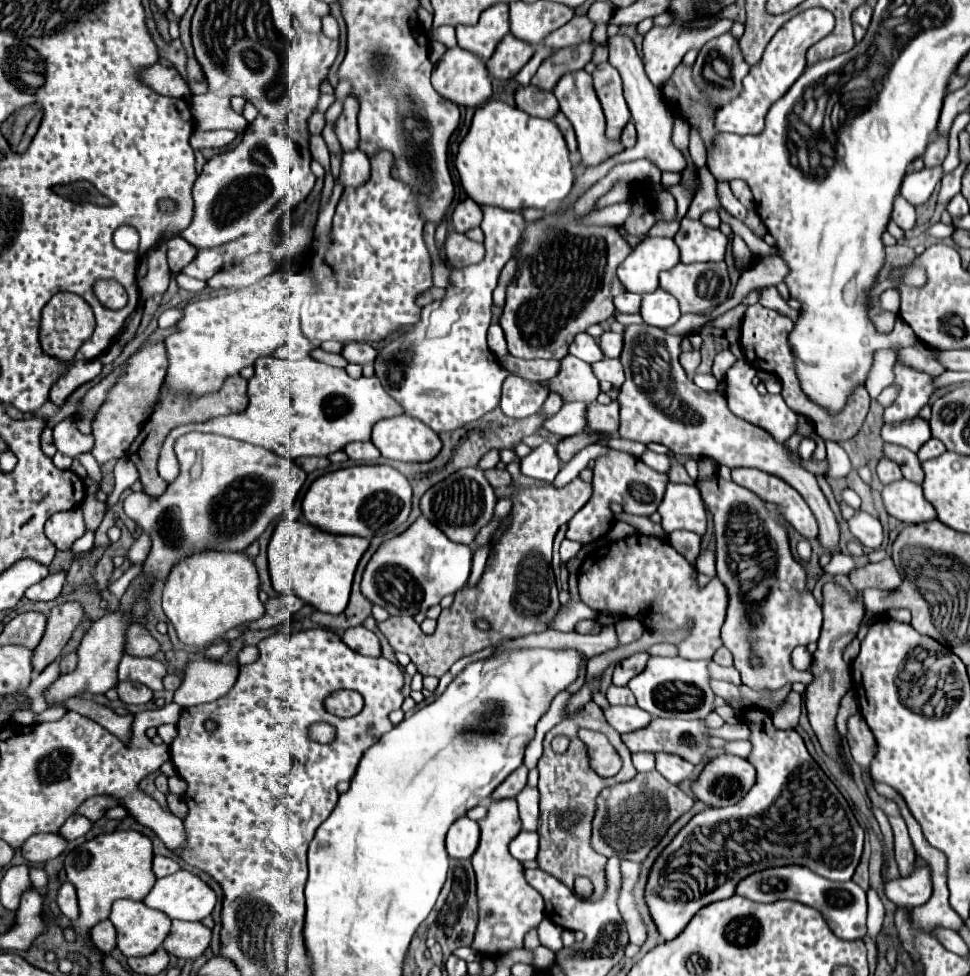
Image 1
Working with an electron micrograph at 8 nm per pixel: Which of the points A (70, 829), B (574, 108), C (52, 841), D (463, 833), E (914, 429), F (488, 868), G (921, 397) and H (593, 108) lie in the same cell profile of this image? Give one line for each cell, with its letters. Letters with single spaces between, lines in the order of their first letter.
A
B H
C
D
E
F
G

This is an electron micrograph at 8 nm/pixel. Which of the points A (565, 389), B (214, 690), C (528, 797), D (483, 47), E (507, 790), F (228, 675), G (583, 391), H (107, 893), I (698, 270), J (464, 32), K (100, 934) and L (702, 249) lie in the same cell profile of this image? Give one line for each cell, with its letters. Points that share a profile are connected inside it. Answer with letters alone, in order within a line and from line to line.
A G
B F
C
D J
E
H
I
K
L

